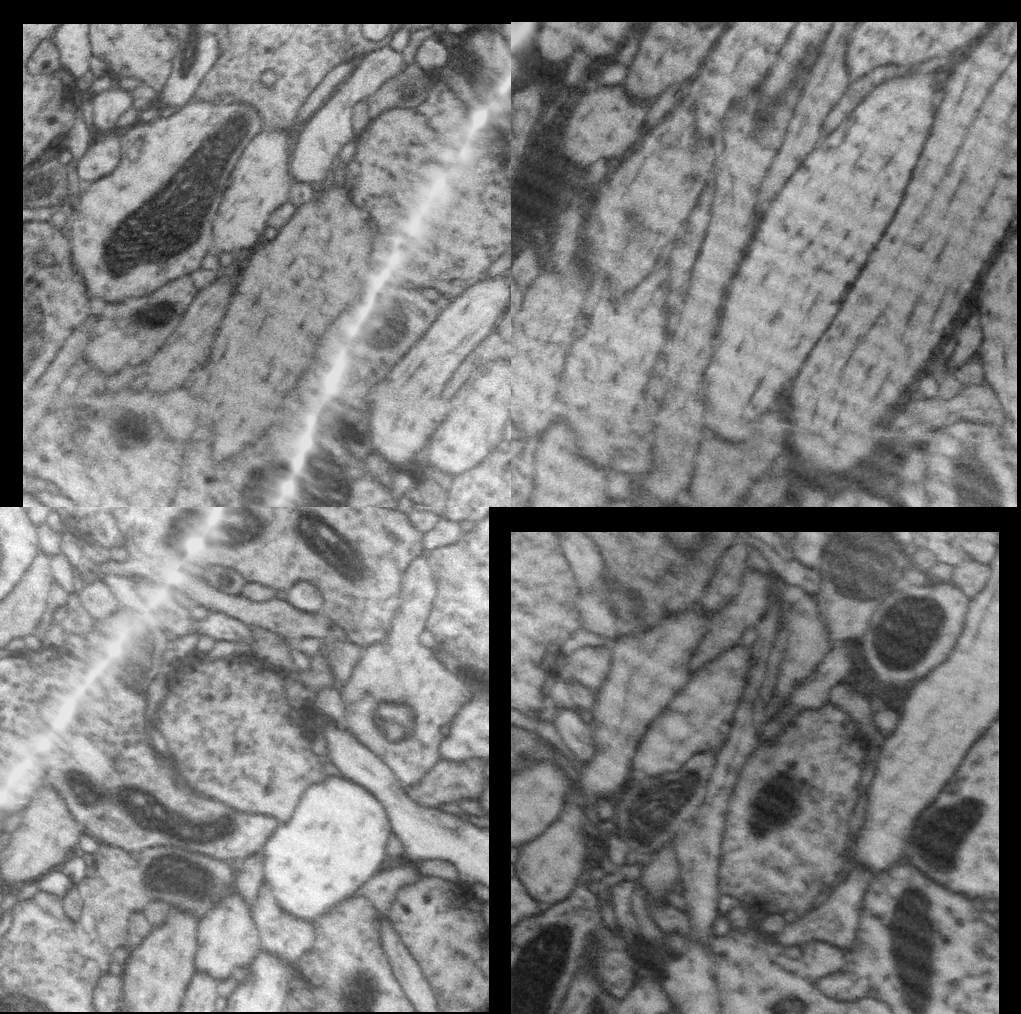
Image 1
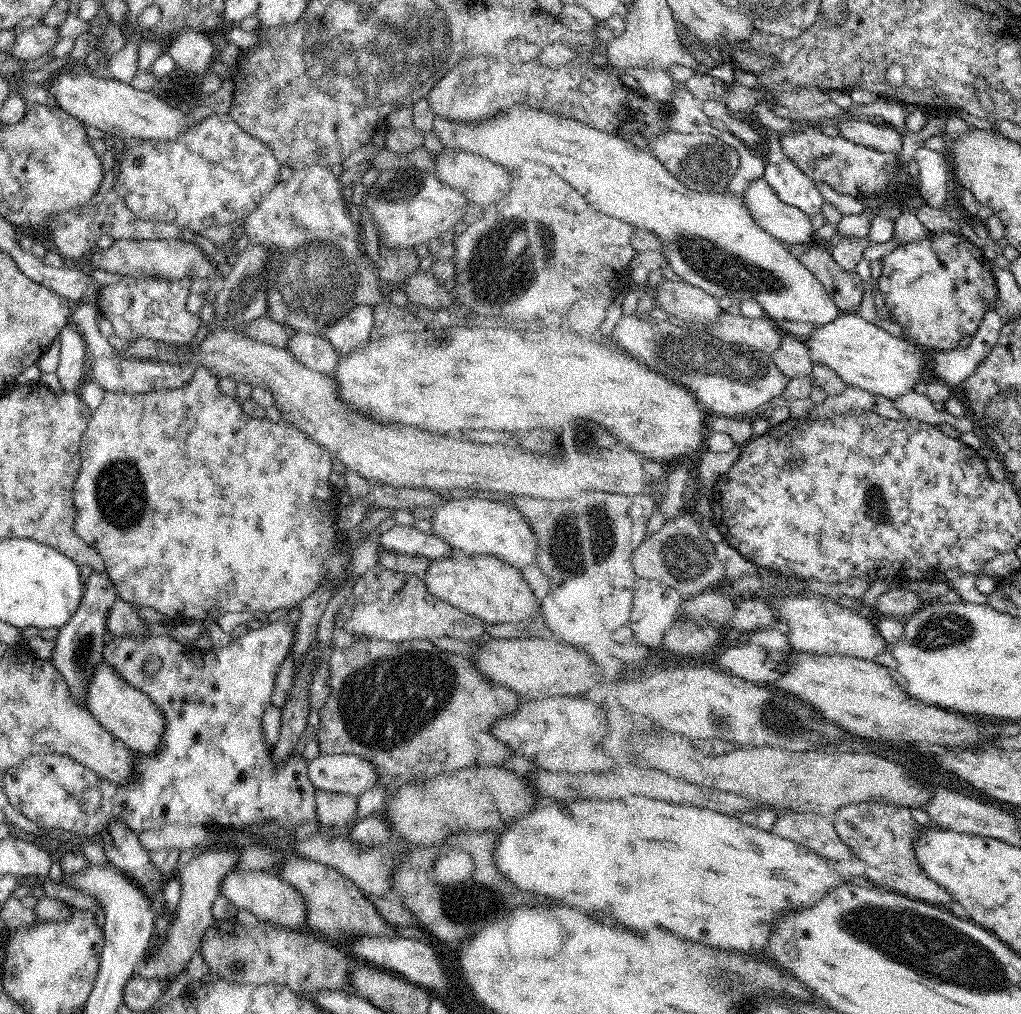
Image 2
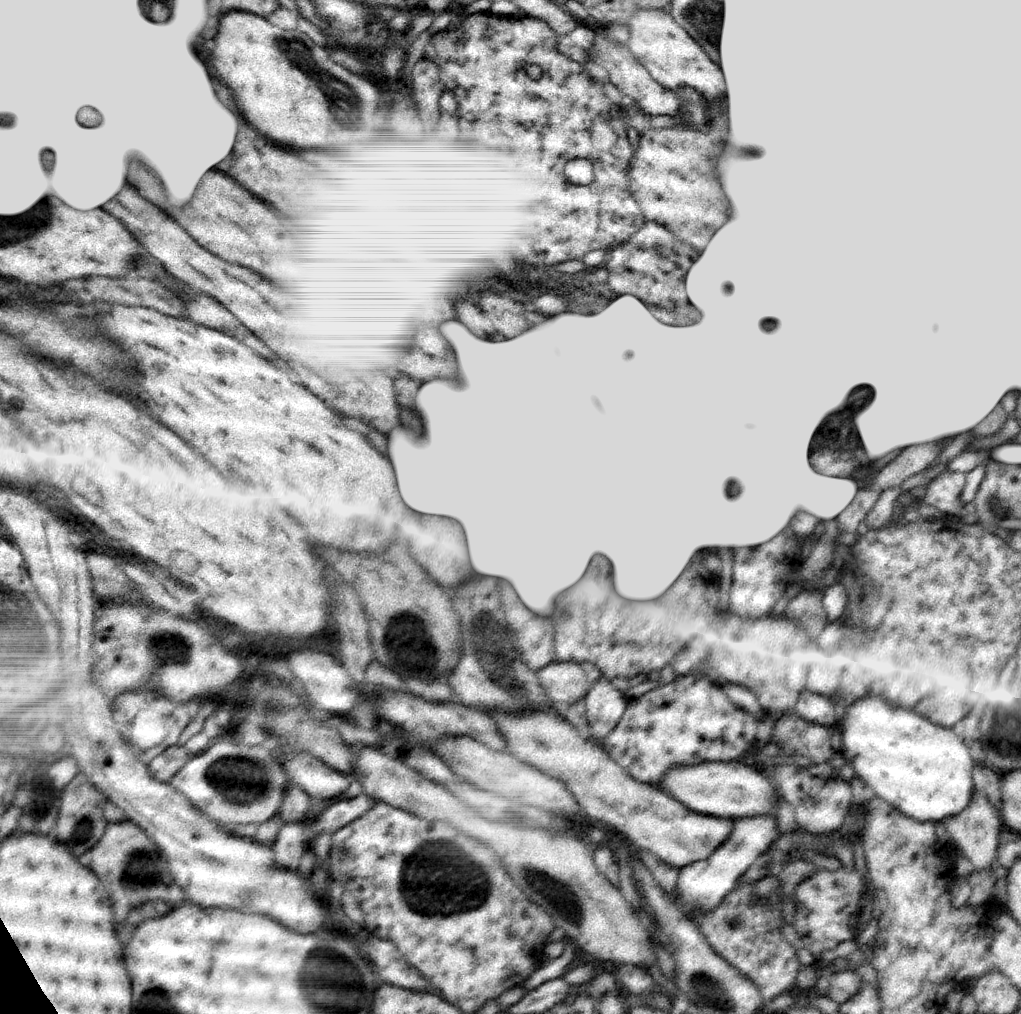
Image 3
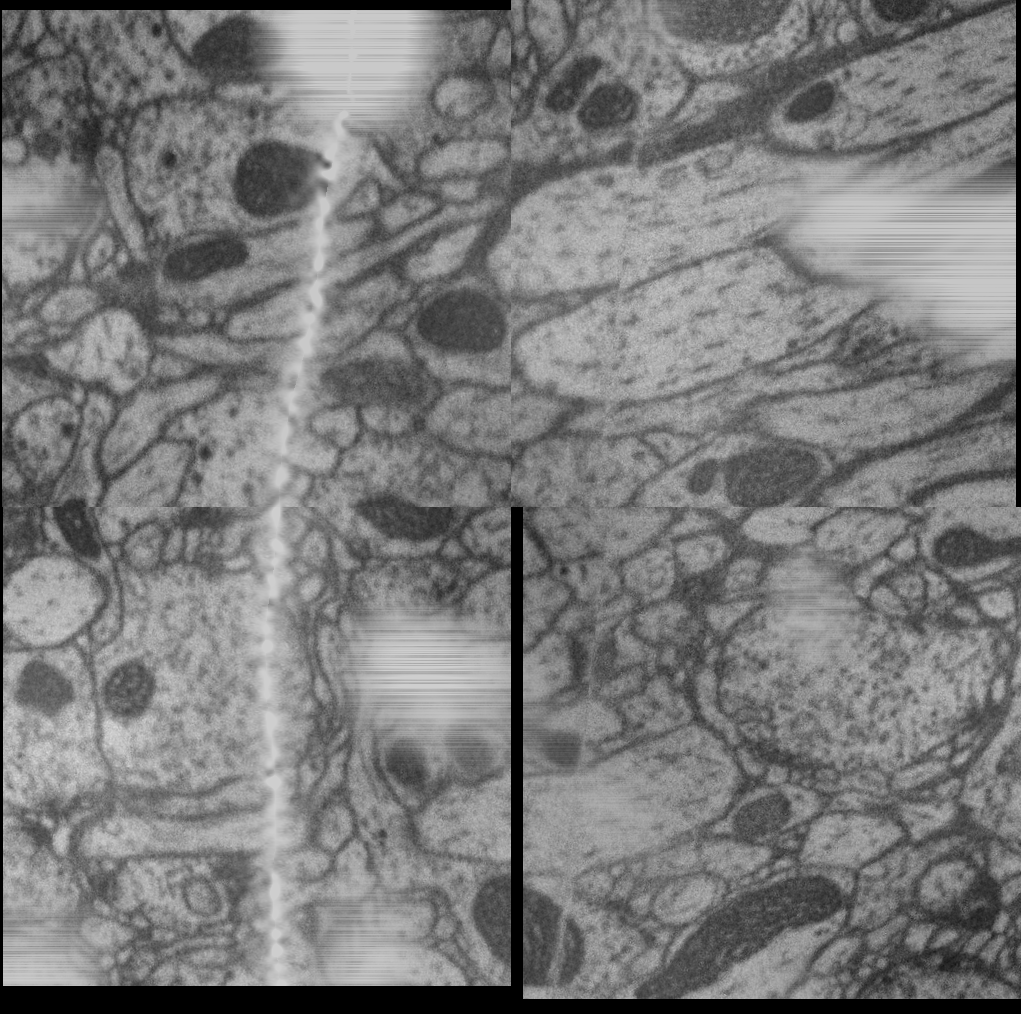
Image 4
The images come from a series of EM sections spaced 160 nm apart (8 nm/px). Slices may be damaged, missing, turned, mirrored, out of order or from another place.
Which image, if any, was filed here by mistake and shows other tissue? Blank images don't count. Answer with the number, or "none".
none

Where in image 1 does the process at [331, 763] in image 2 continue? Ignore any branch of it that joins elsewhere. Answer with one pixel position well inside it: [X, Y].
[576, 738]

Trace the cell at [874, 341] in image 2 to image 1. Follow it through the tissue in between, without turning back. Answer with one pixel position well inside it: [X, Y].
[260, 182]

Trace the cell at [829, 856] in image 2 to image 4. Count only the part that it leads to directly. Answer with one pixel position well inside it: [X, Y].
[820, 352]

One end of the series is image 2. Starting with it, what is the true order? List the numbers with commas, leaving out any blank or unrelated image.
2, 4, 3, 1

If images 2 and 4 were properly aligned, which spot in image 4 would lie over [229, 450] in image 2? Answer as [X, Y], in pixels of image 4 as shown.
[236, 728]

